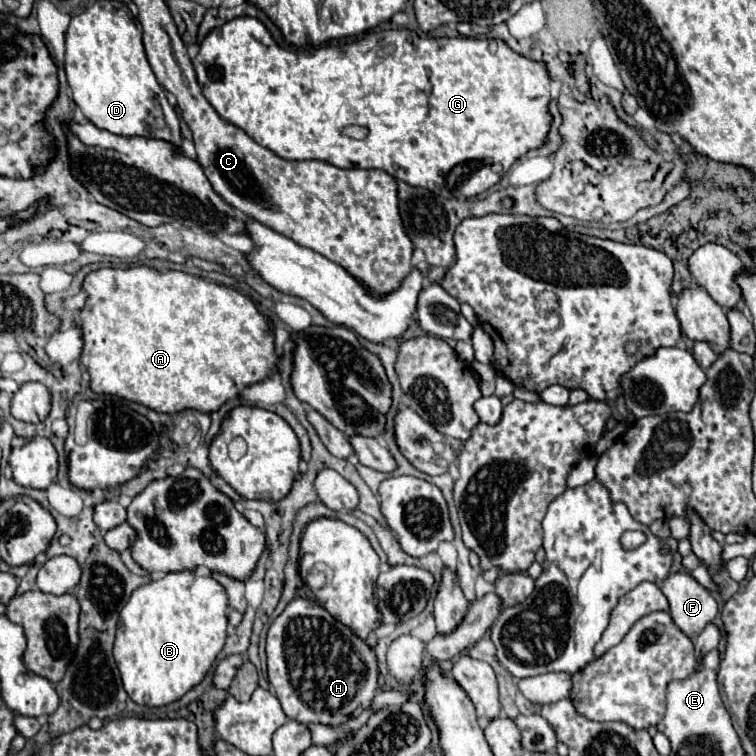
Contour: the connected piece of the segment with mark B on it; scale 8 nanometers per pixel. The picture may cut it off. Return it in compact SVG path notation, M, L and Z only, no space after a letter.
M198 569L172 571L172 573L166 573L162 579L136 587L128 603L120 611L116 641L114 641L114 659L120 669L126 693L138 705L160 707L180 699L188 689L192 689L204 679L216 655L224 647L226 625L228 625L226 591L214 577L210 575L200 577L194 571Z

